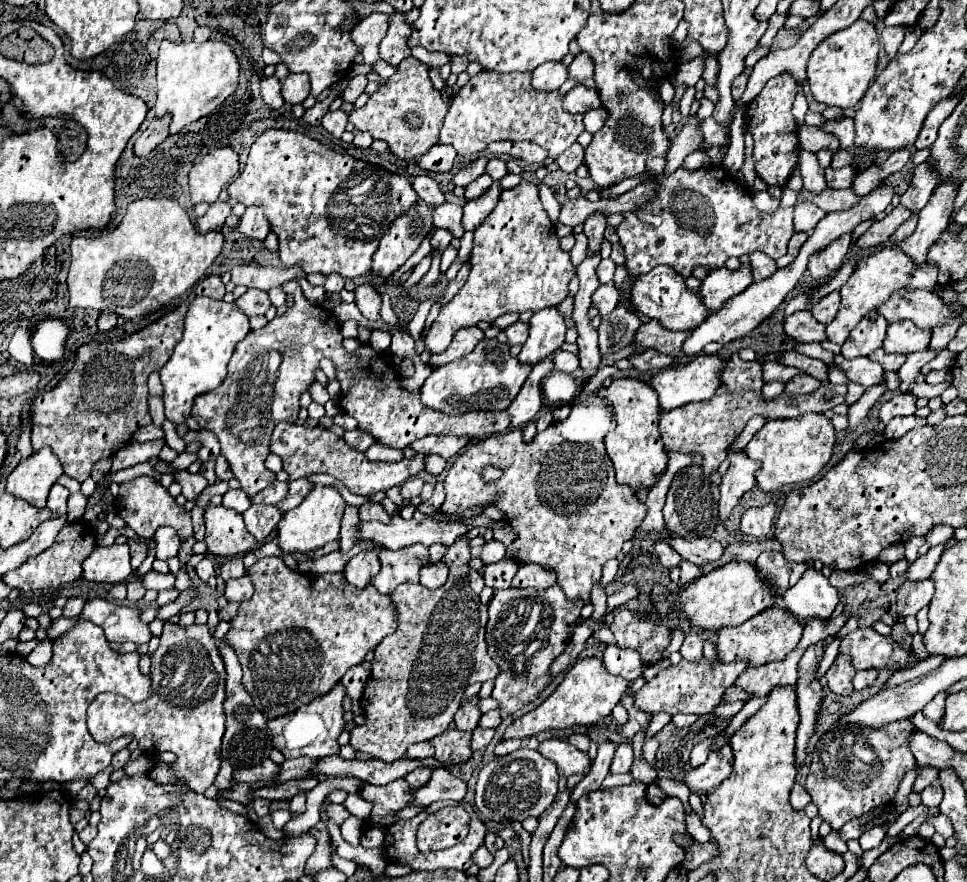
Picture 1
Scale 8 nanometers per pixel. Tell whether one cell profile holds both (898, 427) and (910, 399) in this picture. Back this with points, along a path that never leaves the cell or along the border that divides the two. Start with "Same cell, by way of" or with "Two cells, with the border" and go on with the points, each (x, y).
Two cells, with the border (883, 426), (888, 425), (895, 417), (914, 415)

